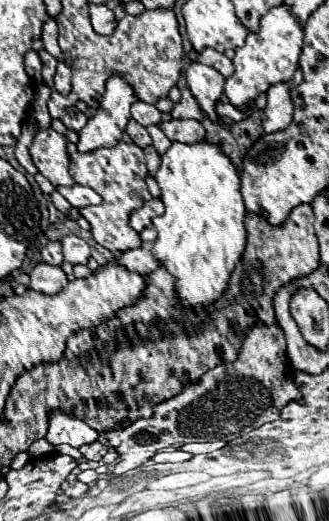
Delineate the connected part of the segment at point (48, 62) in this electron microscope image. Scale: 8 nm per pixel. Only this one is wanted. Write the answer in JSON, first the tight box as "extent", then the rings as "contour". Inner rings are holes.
{"extent":[38,50,56,86],"contour":[[[42,50],[42,52],[38,52],[40,54],[40,58],[42,58],[42,64],[44,64],[44,70],[42,70],[42,82],[46,84],[46,86],[54,86],[54,74],[56,74],[56,58],[52,58],[46,50]]]}

